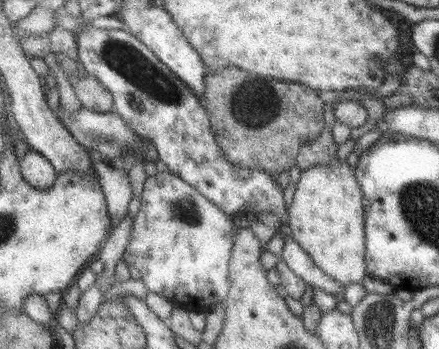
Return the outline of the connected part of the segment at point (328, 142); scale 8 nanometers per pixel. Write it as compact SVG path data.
M325 127L318 138L302 146L297 156L297 165L302 170L308 170L317 164L326 164L336 156L338 147L332 129Z

